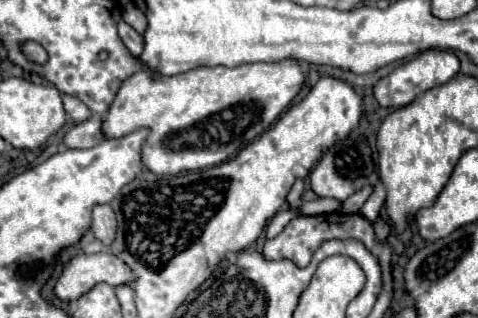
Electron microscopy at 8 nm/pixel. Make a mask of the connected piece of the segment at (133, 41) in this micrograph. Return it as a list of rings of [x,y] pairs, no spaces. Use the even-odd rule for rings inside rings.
[[[125,21],[119,23],[119,37],[123,39],[123,43],[127,45],[127,49],[137,57],[141,55],[141,33],[137,33],[131,25],[127,25]]]

